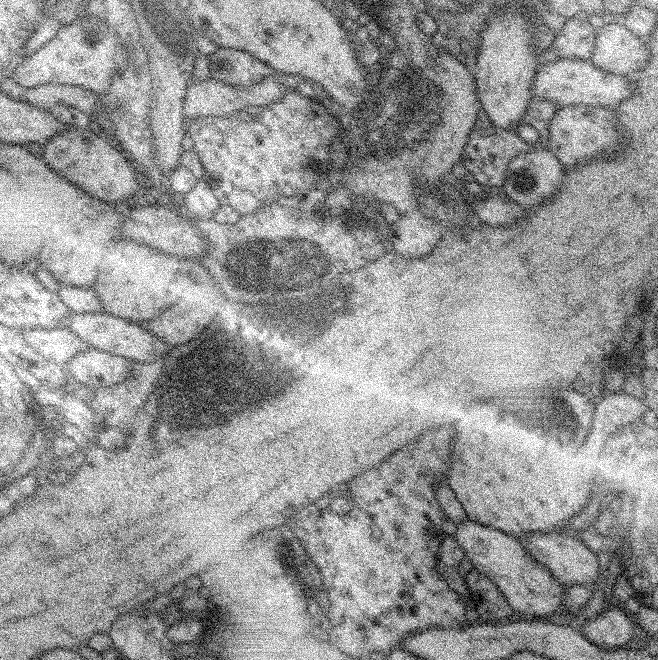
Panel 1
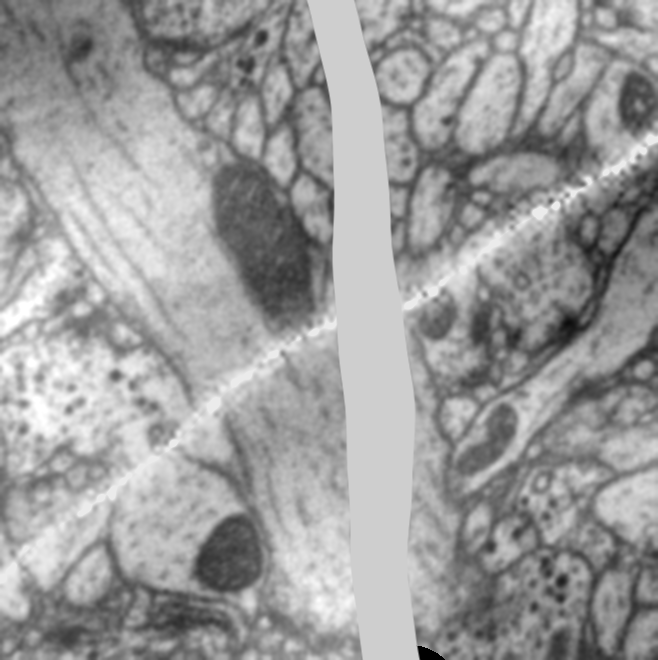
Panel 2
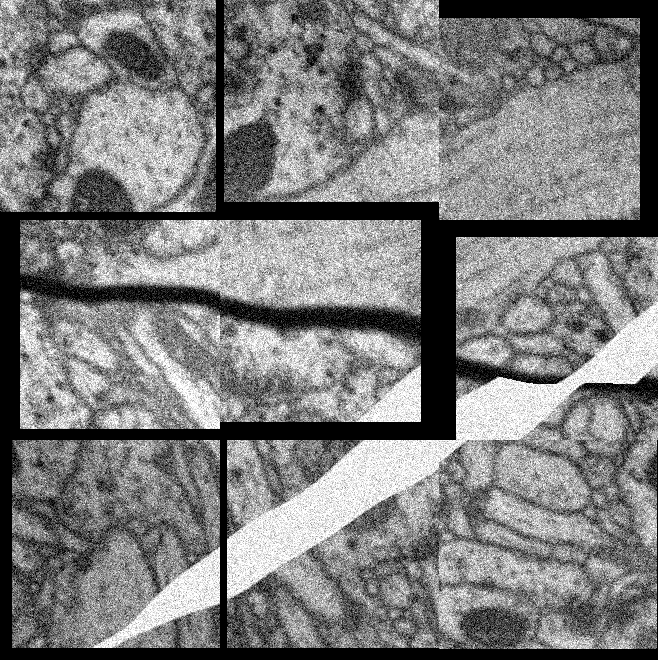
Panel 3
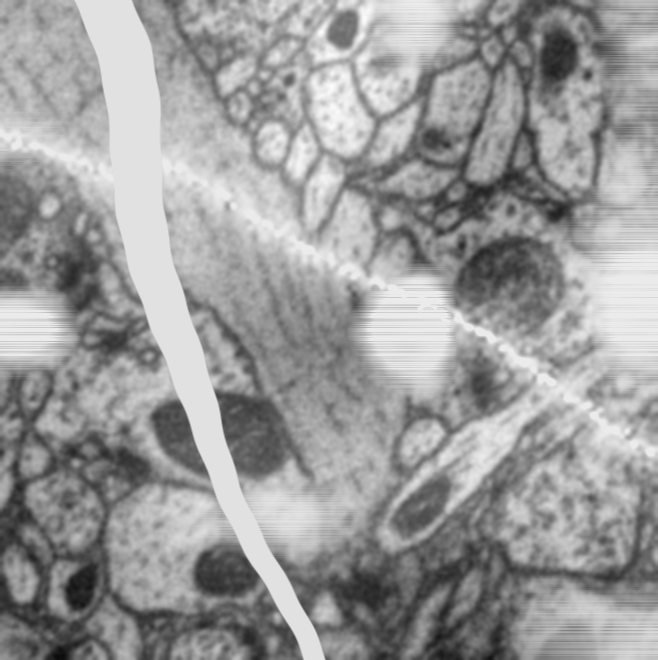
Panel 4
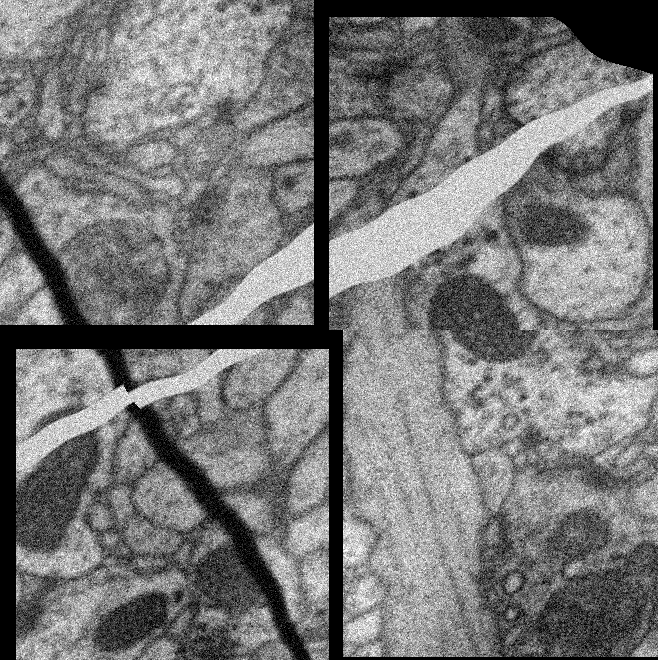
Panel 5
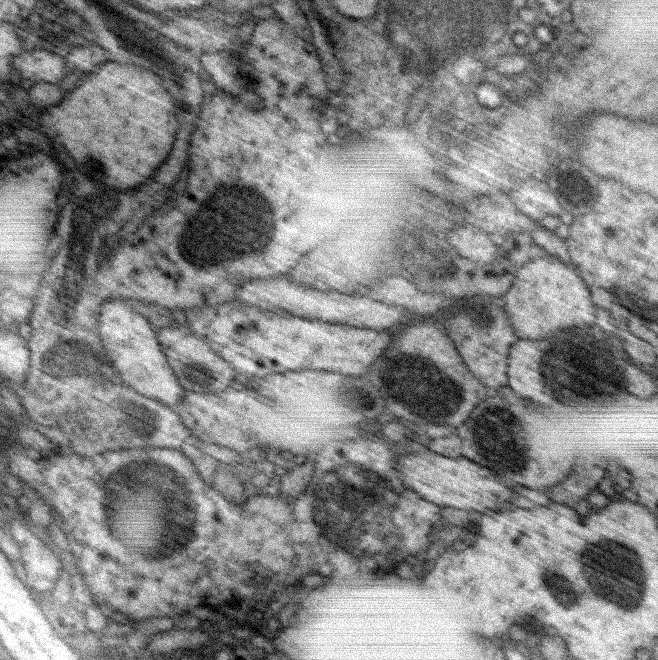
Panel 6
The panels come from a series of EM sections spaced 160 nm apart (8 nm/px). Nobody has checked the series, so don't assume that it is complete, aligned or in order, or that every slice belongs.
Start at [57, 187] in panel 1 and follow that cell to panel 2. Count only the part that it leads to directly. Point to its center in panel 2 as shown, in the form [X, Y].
[433, 118]

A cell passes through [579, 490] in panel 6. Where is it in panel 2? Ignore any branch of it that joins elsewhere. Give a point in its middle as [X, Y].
[448, 36]

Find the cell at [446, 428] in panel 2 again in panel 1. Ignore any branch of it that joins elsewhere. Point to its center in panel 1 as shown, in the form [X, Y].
[415, 234]

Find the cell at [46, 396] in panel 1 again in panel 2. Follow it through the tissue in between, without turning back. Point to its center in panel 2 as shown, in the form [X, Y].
[195, 104]

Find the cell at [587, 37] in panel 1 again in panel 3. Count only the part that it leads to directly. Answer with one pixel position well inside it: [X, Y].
[25, 557]

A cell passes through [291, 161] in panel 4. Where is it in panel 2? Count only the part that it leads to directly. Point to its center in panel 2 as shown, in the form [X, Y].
[278, 89]

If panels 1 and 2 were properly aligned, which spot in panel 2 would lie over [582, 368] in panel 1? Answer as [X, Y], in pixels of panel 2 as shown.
[288, 590]

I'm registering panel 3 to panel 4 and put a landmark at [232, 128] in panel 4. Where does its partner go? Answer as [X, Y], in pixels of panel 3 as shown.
[535, 266]

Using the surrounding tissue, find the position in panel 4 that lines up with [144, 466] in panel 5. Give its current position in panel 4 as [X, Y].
[489, 113]

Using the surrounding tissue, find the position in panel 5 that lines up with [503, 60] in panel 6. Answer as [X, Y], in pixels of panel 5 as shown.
[519, 629]

